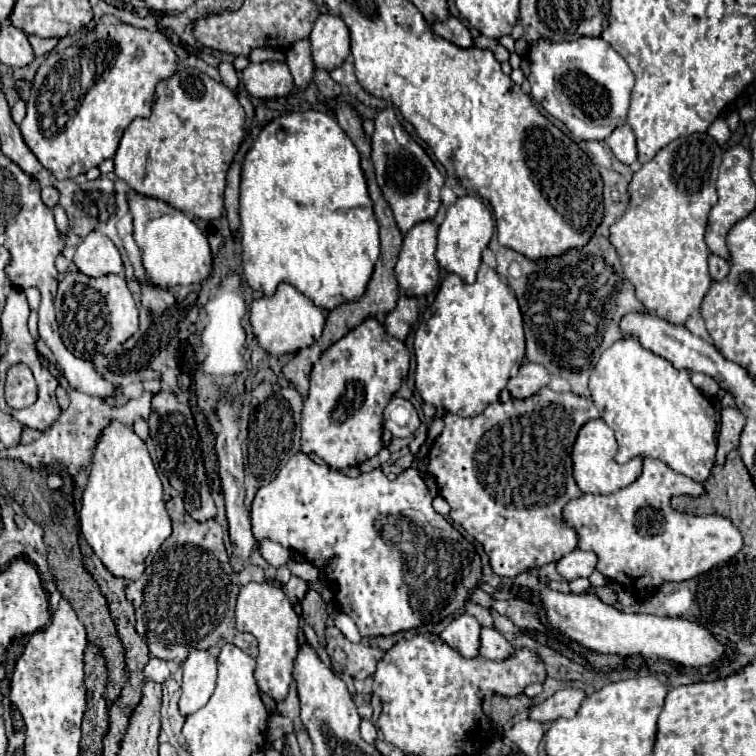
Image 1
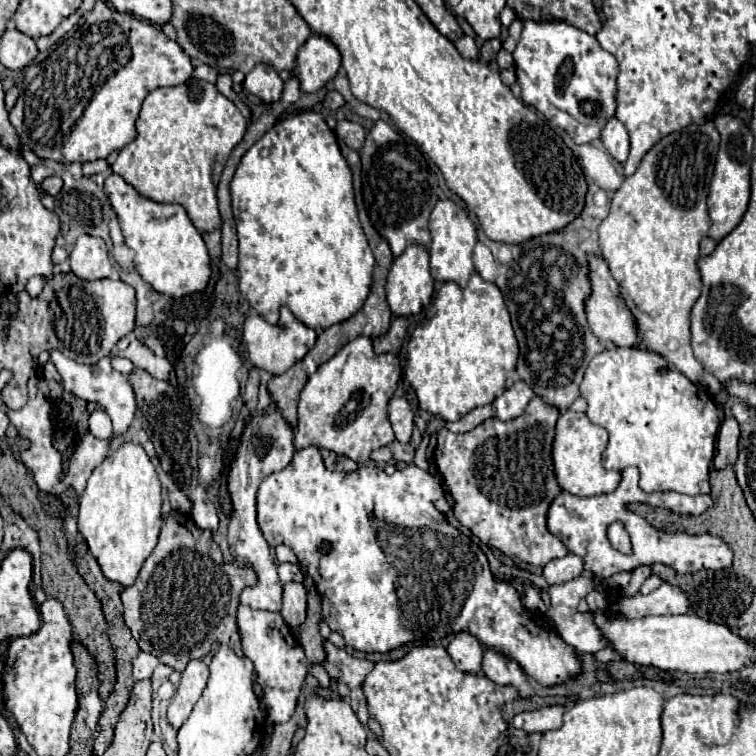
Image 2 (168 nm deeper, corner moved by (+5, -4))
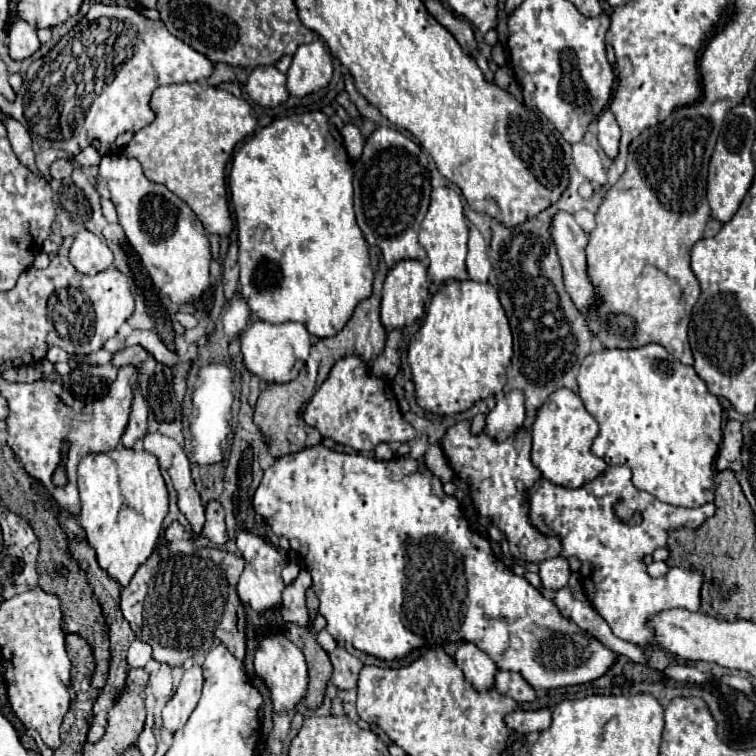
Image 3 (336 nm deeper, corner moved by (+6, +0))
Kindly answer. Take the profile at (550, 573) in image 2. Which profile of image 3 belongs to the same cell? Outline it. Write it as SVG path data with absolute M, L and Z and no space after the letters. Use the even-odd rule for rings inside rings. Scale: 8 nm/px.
M558 556L558 558L550 558L550 560L544 560L540 564L540 580L542 580L542 586L546 590L560 590L560 588L566 588L568 586L568 578L570 578L570 566L566 562L566 558Z

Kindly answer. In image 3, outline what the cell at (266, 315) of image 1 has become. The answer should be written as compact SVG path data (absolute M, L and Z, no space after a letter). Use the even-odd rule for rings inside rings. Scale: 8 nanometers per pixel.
M254 320L246 332L240 336L240 350L244 358L244 366L254 376L270 382L270 384L286 384L298 376L302 366L308 360L308 352L312 346L310 334L304 324L284 322L284 324L268 324L262 320Z

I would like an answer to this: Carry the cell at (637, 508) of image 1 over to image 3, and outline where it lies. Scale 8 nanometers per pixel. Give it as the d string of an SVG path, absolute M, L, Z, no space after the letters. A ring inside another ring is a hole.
M610 466L604 474L586 482L580 488L564 488L540 478L528 490L530 502L530 524L546 536L560 536L562 556L580 560L580 582L594 610L608 622L612 632L632 644L646 646L654 640L654 632L648 626L650 616L670 610L686 608L698 612L702 572L672 567L666 576L650 578L644 556L652 554L658 546L664 546L670 530L678 528L700 528L700 524L714 516L714 504L700 508L680 508L664 504L654 496L640 492L632 484L628 466ZM634 496L640 496L634 500ZM630 500L632 508L640 510L640 524L626 524L616 516L614 506ZM624 634L624 636L622 636Z

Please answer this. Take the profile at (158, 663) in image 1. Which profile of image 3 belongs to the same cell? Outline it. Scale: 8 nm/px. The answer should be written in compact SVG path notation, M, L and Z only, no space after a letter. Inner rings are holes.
M134 640L132 644L130 644L130 648L128 648L128 658L126 658L126 662L128 662L128 666L130 668L142 668L142 666L146 666L146 662L152 658L152 648L150 648L150 644L146 644L146 642L142 642L142 640Z

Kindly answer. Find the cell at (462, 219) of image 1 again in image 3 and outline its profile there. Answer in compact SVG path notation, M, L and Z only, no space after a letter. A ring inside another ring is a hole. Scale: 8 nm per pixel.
M434 188L430 196L430 206L426 212L426 218L422 220L418 242L428 254L428 278L436 284L442 284L446 280L466 280L466 244L468 244L468 224L466 216L462 212L462 200L460 194L454 188Z

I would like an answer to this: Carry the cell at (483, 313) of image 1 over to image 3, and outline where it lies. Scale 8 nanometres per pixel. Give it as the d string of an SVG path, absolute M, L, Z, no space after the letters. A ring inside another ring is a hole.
M448 280L432 296L426 320L408 346L416 404L440 416L466 412L474 402L504 390L510 360L512 332L498 292L474 280Z

